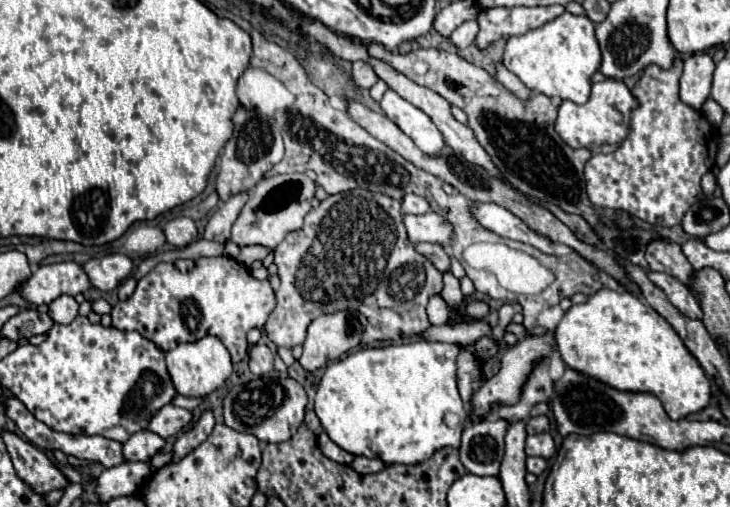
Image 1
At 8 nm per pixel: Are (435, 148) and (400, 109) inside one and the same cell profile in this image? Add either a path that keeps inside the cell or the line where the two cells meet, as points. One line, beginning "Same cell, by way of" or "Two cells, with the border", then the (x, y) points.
Same cell, by way of (412, 113)

